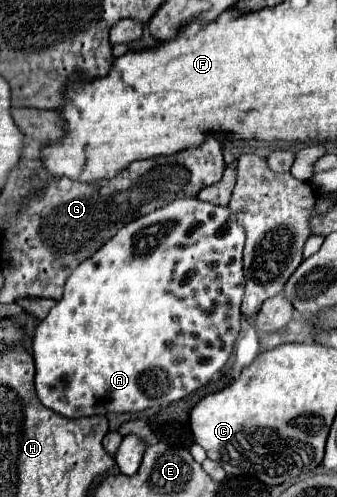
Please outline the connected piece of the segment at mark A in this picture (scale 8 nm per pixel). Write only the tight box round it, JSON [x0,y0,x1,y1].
[33,198,245,418]

